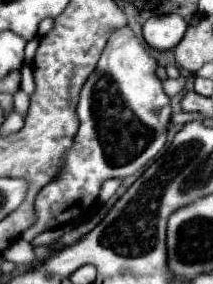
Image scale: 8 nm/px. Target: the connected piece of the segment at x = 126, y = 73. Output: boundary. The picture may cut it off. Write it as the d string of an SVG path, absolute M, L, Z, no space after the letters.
M130 27L116 29L110 35L94 73L88 77L88 81L84 83L82 91L80 91L80 103L78 103L80 131L76 135L76 141L66 155L62 173L56 177L56 181L52 181L52 185L46 185L38 193L38 197L36 197L38 221L26 233L22 233L24 241L32 241L36 235L40 235L44 231L56 229L64 223L70 223L72 219L76 219L80 215L86 215L90 211L90 207L96 203L100 187L106 179L124 179L128 175L134 175L164 147L172 107L170 107L170 97L164 95L162 81L156 77L156 69L158 69L158 61L136 39L136 35Z

